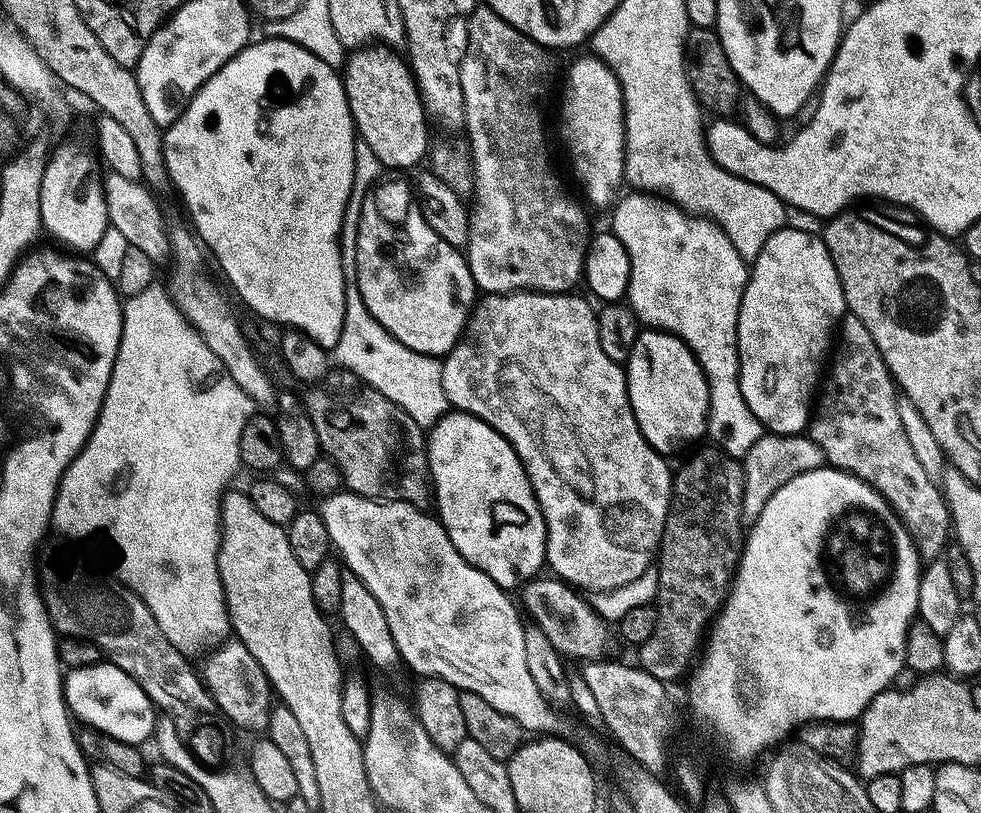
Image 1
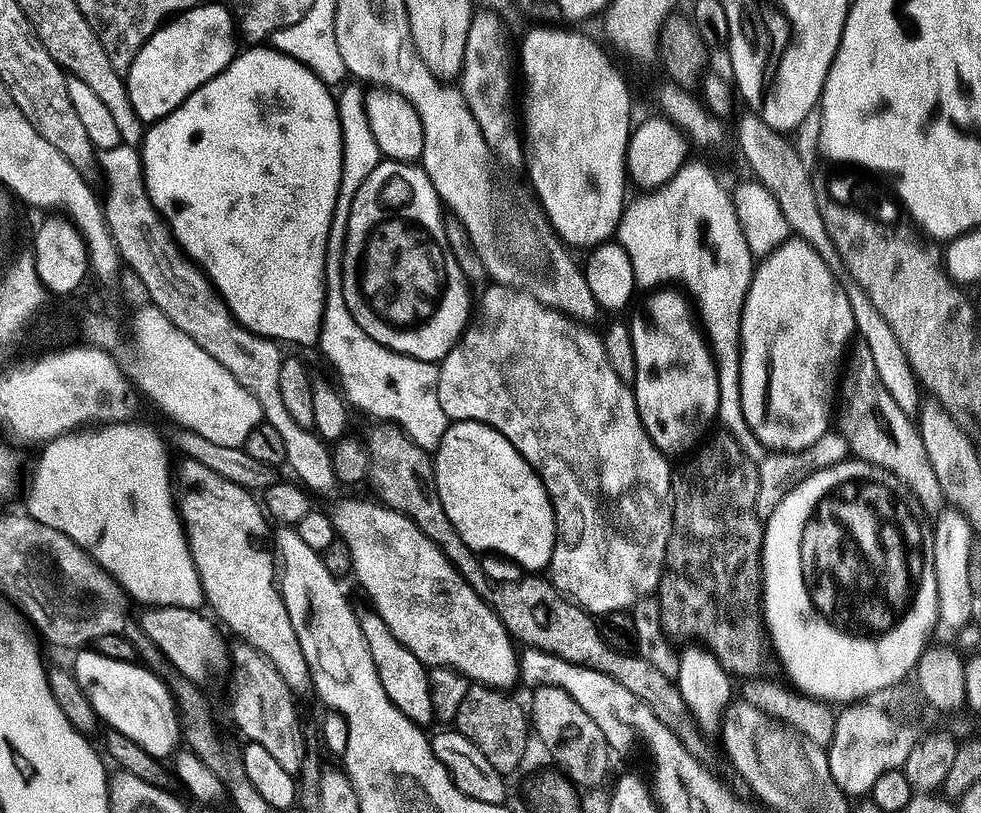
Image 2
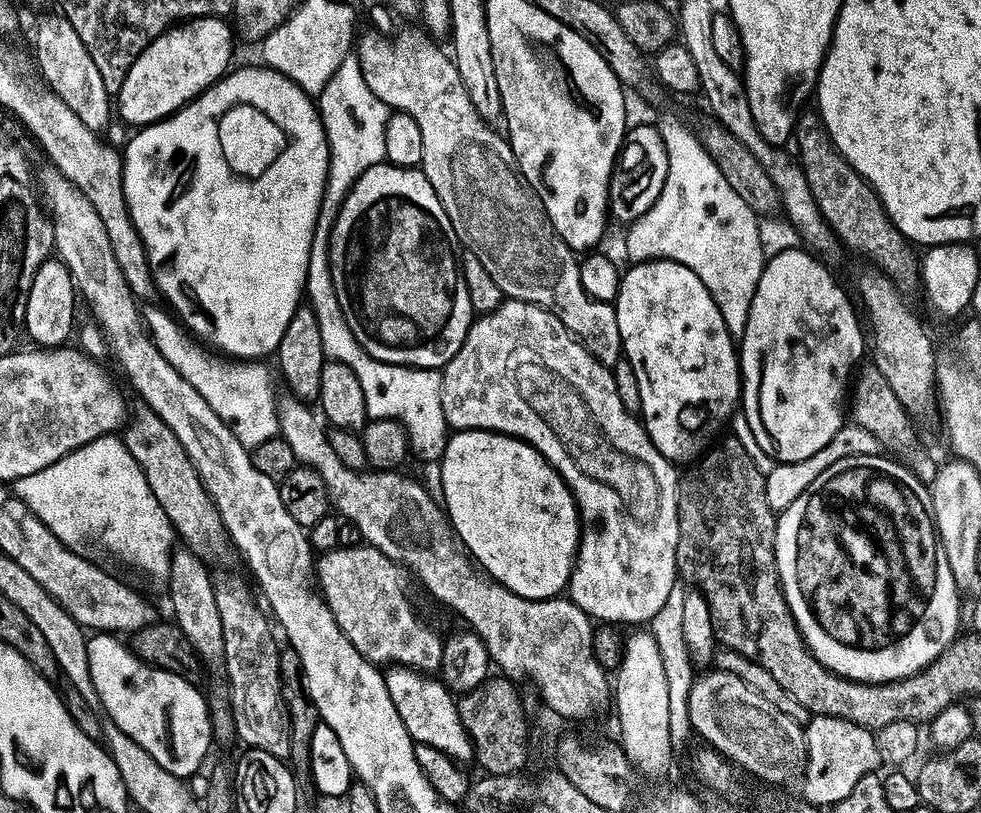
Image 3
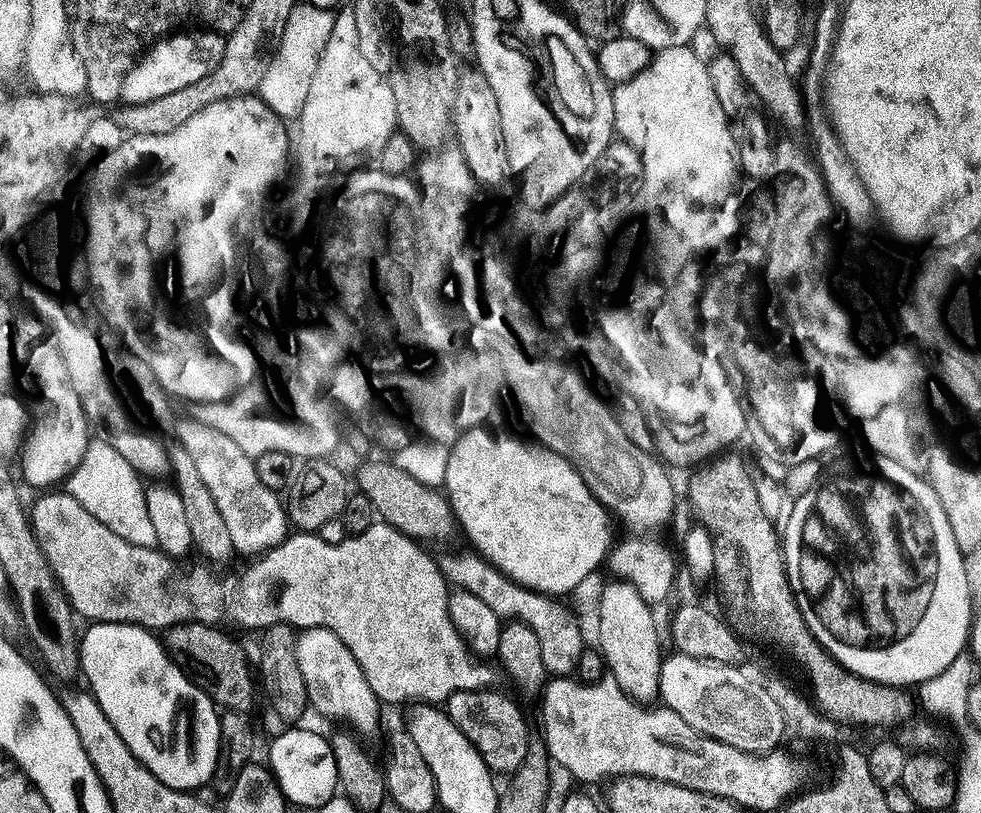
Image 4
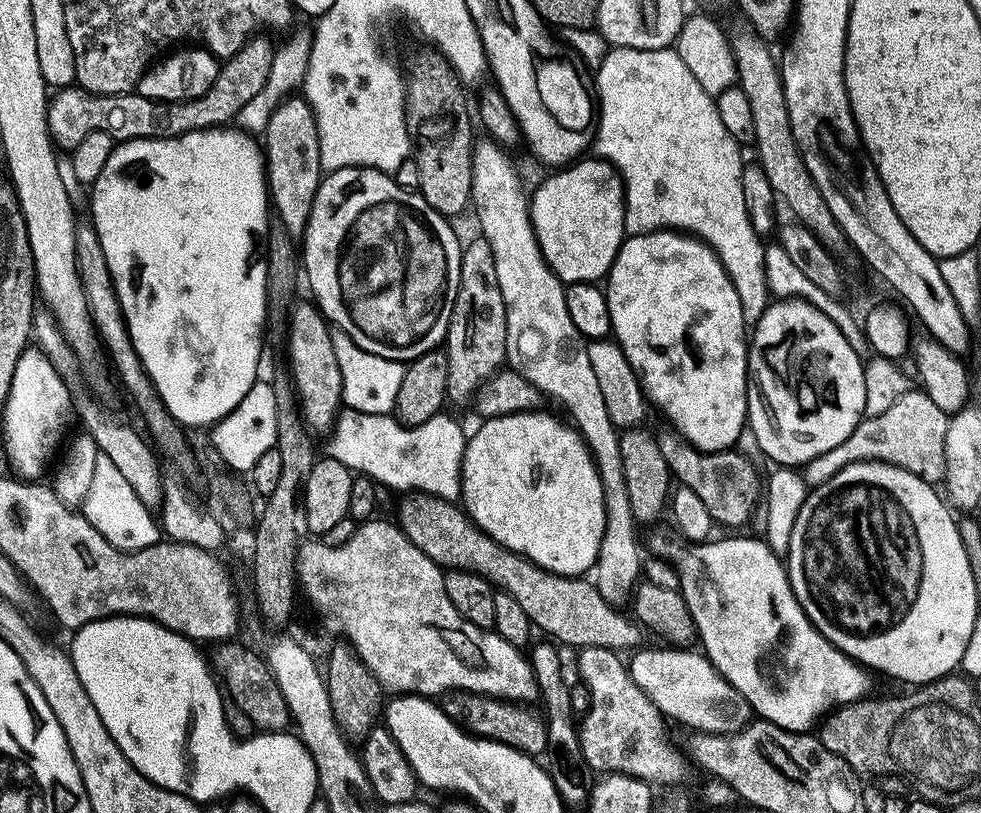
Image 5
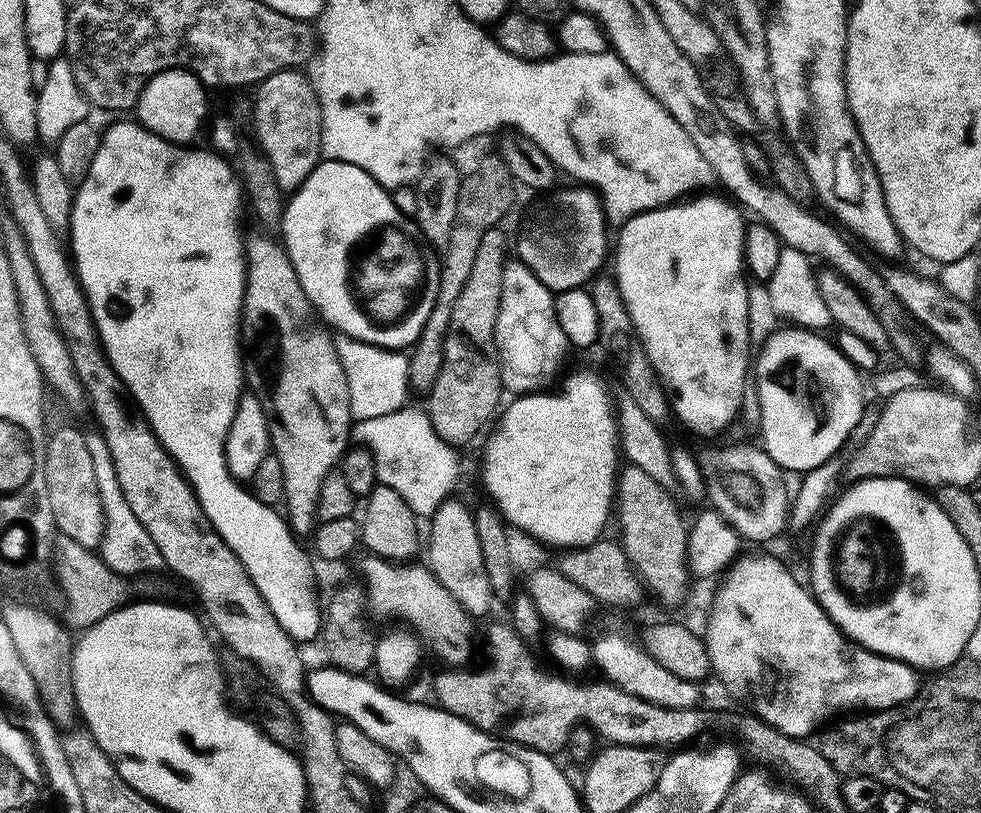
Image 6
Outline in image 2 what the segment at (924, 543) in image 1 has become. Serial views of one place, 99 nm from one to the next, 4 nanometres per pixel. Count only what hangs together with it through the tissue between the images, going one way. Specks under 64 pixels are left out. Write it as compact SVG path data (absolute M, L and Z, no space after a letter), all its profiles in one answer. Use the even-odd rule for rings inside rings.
M863 342L857 343L846 357L846 367L838 384L838 408L838 431L855 459L897 476L920 499L925 513L945 511L944 491L938 482L938 474L934 474L934 466L930 466L919 427L913 417L902 412L883 386L870 347Z

